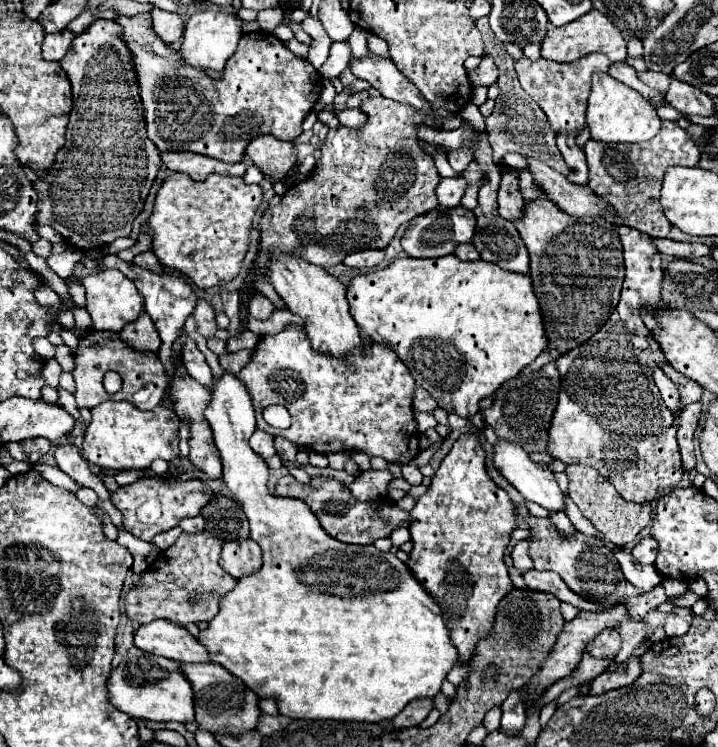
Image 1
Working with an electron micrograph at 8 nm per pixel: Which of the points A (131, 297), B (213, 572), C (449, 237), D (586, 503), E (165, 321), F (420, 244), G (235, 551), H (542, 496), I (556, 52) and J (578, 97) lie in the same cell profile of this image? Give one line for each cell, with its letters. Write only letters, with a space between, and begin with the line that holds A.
A
B
C F
D
E
G
H
I
J

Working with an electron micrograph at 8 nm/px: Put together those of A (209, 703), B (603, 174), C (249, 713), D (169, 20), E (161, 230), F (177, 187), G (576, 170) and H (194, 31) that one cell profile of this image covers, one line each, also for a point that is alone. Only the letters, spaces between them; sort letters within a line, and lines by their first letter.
A C
B
D
E F
G
H

